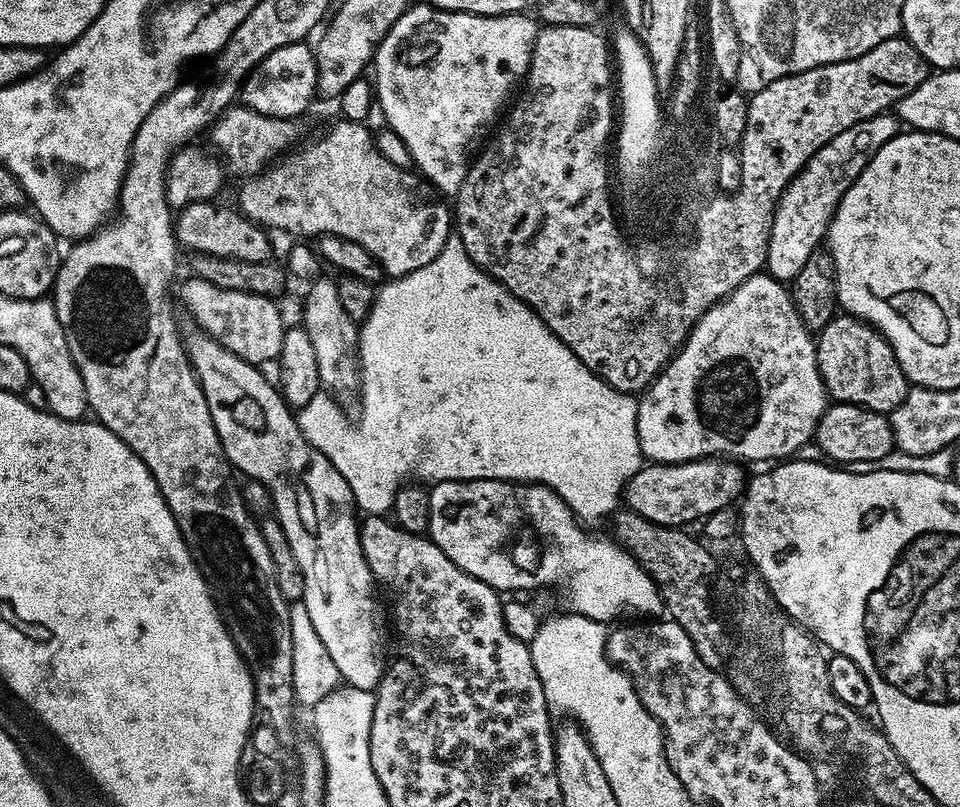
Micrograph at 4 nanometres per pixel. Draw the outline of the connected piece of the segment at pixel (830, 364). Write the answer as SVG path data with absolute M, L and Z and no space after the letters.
M836 314L829 324L818 332L815 341L820 377L833 401L868 408L872 412L891 414L906 398L910 385L902 366L898 366L898 358L894 358L894 350L885 342L884 335L876 331L871 324L865 324L857 316Z

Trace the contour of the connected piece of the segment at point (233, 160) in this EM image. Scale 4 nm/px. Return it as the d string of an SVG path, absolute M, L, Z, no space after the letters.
M234 104L212 125L210 135L213 144L222 152L227 169L239 178L251 178L298 142L302 134L299 124L293 117L264 116L245 105Z

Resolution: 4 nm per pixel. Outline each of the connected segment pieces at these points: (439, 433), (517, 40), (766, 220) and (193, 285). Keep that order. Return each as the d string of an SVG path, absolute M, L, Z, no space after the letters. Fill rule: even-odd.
M452 234L442 250L426 266L414 270L405 276L389 279L379 285L369 314L359 325L359 364L360 421L351 424L345 410L327 391L321 390L306 402L304 408L295 413L296 424L302 430L306 442L314 446L346 478L350 486L352 503L361 513L370 516L383 516L392 510L392 503L401 484L408 481L423 482L431 486L441 484L443 480L511 480L526 484L544 484L554 494L566 502L577 520L600 520L603 516L611 517L617 511L622 500L622 493L628 480L634 478L636 471L642 467L642 457L638 446L638 426L636 425L635 395L611 388L600 376L592 372L576 357L563 342L551 332L538 318L532 308L528 308L506 286L502 286L492 276L483 272L466 254L459 236Z
M420 2L417 8L416 5L409 7L402 18L392 24L388 35L381 38L374 57L374 96L379 111L380 108L384 111L384 120L388 123L385 125L396 132L402 142L406 142L406 150L410 150L419 175L437 193L455 194L460 191L474 156L472 147L489 135L490 129L501 119L506 105L513 99L518 85L528 75L537 31L537 21L528 14L475 16L465 12L437 12L426 2ZM392 40L400 40L400 44L392 48Z
M895 36L889 40L878 42L878 46L874 46L874 50L866 50L866 54L862 54L856 60L847 60L846 62L834 62L826 66L818 66L814 70L806 70L799 72L793 76L786 78L778 78L774 82L770 82L770 86L766 86L761 92L751 93L748 100L748 117L746 118L746 128L744 136L738 145L738 155L741 164L741 185L738 186L736 192L730 192L724 195L722 199L716 200L712 204L712 208L708 208L708 212L704 212L704 219L700 221L700 248L704 250L704 260L708 260L708 264L712 264L712 288L716 288L716 292L721 292L724 297L729 296L735 288L742 286L742 282L746 282L746 278L757 275L768 263L768 240L772 236L772 223L774 222L774 214L776 213L776 204L780 200L780 195L786 190L789 182L796 177L806 166L806 162L810 162L810 158L814 154L818 154L818 150L822 150L822 146L826 146L826 142L830 142L830 138L834 138L838 134L842 134L842 130L850 130L850 126L854 126L858 122L862 122L871 116L878 116L887 113L889 109L895 106L902 97L910 90L914 90L918 86L922 86L922 82L926 82L926 78L930 74L930 65L927 60L922 58L922 54L918 54L916 47L907 40Z
M188 278L180 288L180 300L192 315L191 323L210 334L226 350L238 354L247 364L264 366L267 360L279 361L286 323L271 296L259 296L242 290L222 290L205 280Z

